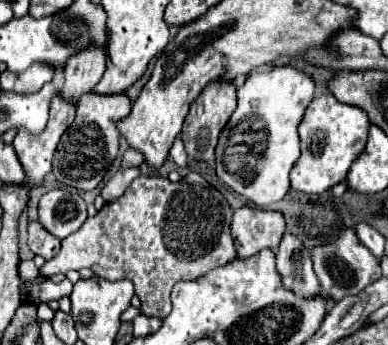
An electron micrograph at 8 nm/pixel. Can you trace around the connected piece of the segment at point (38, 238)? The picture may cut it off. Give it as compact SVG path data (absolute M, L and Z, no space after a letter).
M30 221L28 233L30 233L30 237L28 237L30 249L32 249L36 255L44 257L46 261L52 259L52 257L60 251L60 239L54 237L54 235L50 235L38 221Z

